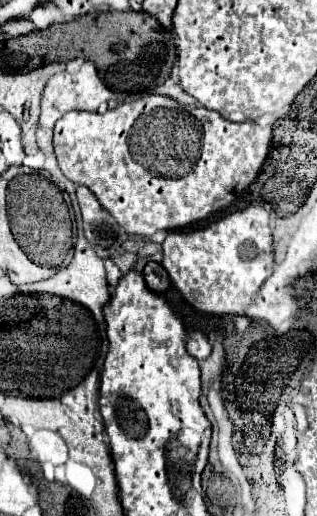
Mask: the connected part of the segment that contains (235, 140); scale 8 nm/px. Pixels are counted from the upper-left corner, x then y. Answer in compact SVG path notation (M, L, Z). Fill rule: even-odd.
M144 90L134 94L133 102L125 102L119 104L113 110L107 110L105 114L95 114L95 112L67 112L57 124L55 124L55 136L53 136L53 146L55 146L55 154L57 154L57 162L61 172L77 186L87 186L95 198L99 200L99 204L119 222L119 226L131 234L131 236L151 236L157 230L173 230L173 228L183 228L195 220L203 220L213 212L219 212L223 208L227 208L229 204L235 201L235 194L241 196L244 190L250 186L255 180L255 176L259 174L267 152L269 152L269 142L271 142L271 128L261 128L255 122L229 122L225 118L221 118L217 112L211 112L203 106L187 106L183 108L181 104L173 102L171 98L165 96L157 96L155 93Z

